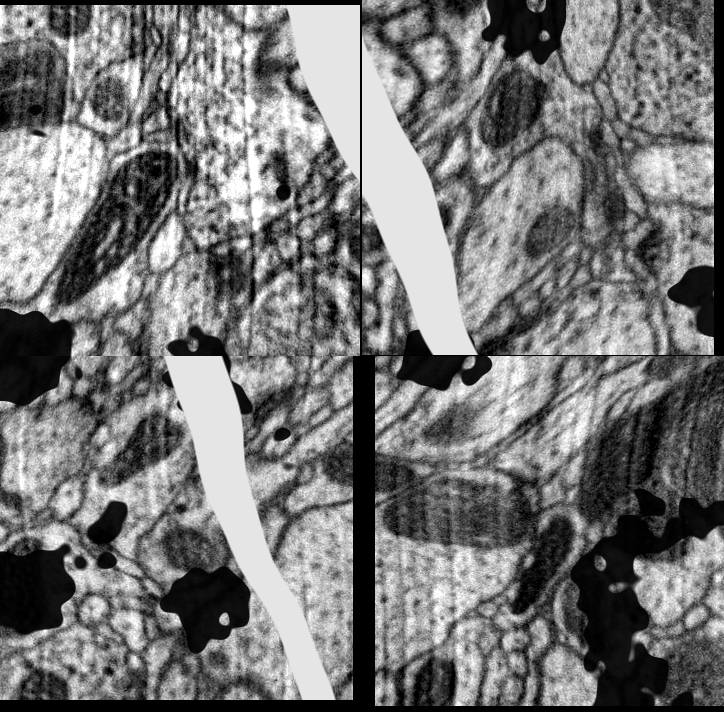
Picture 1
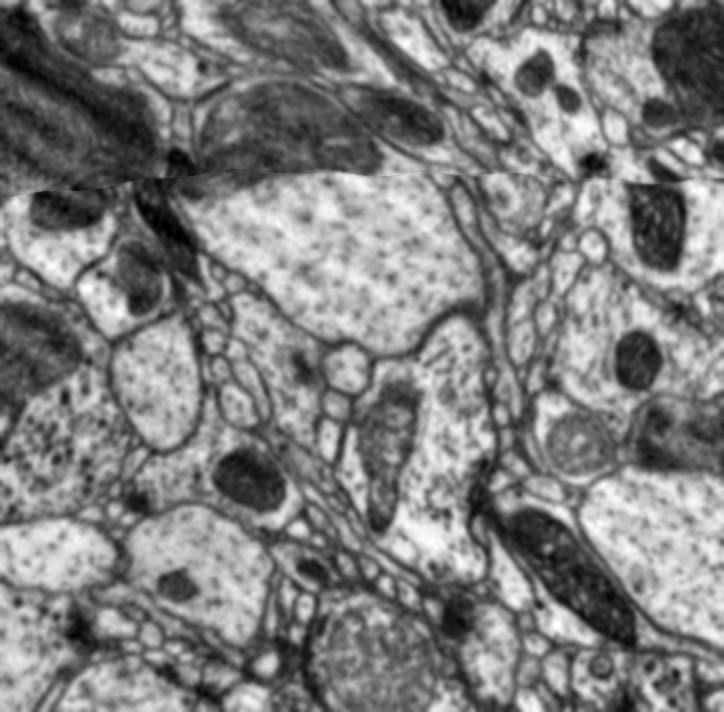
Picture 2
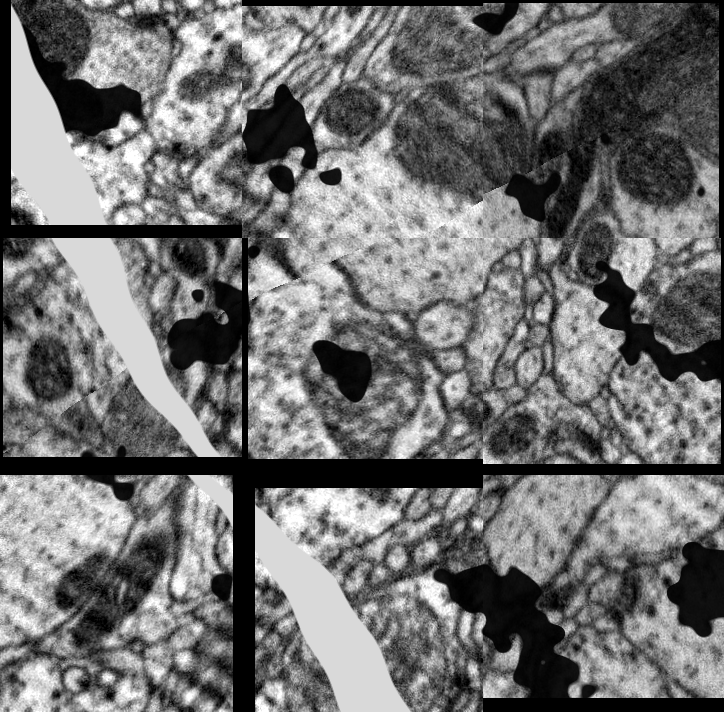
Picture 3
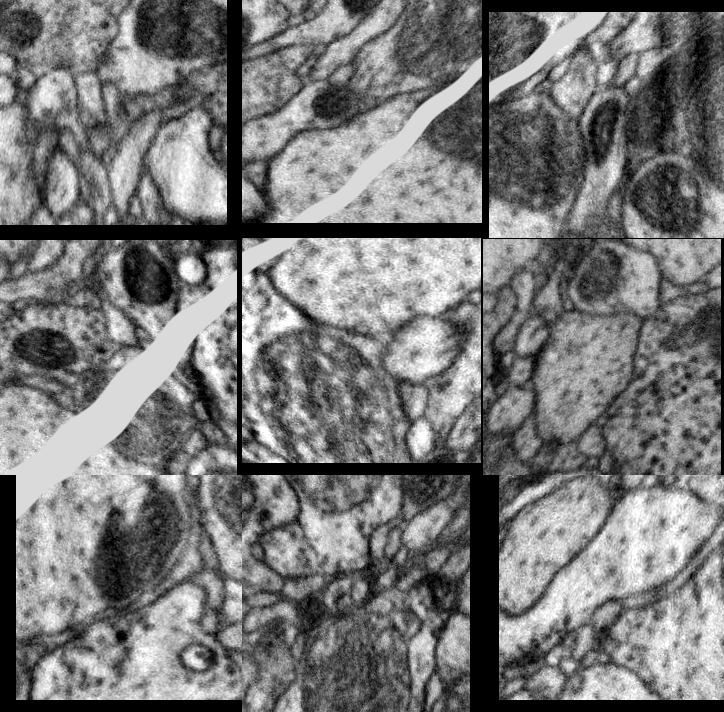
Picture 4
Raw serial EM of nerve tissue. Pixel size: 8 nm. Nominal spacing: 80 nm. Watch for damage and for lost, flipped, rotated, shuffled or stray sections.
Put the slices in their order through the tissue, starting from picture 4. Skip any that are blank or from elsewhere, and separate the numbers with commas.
4, 3, 2, 1

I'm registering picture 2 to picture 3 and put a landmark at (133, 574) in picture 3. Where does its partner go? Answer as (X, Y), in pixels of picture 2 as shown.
(568, 568)

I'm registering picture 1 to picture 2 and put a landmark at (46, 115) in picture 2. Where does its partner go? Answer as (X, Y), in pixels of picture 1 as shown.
(716, 425)

